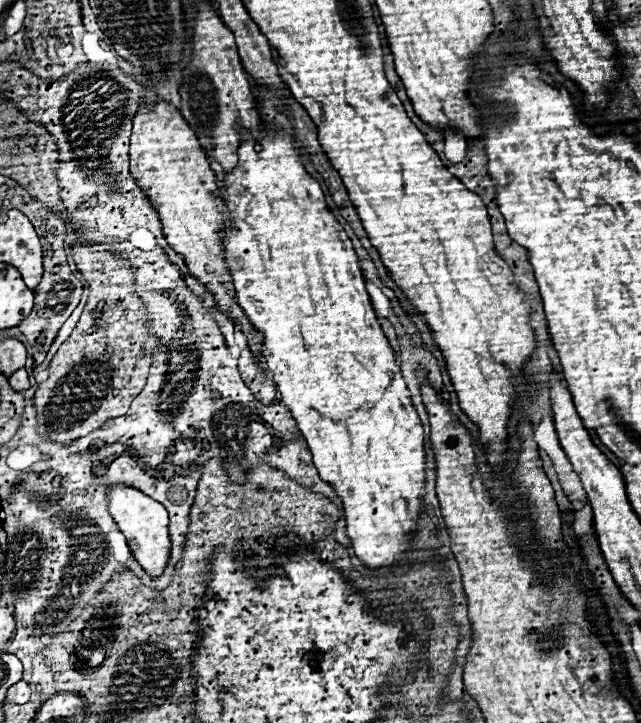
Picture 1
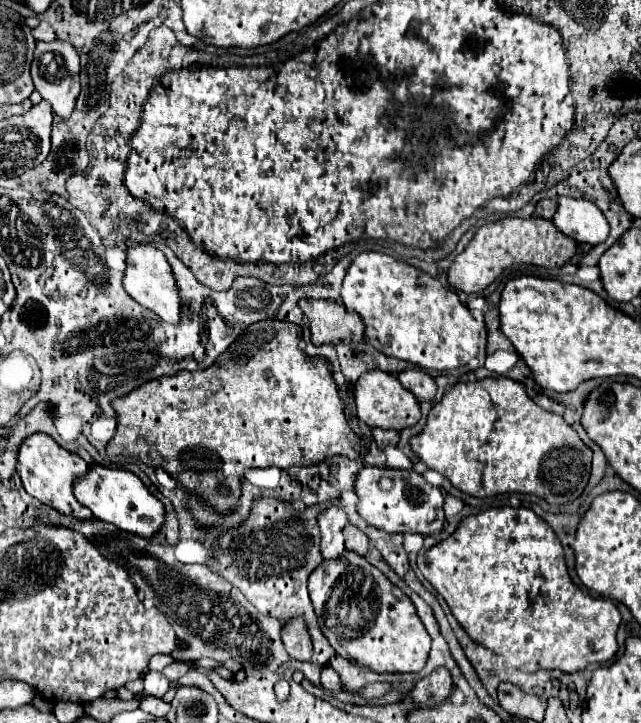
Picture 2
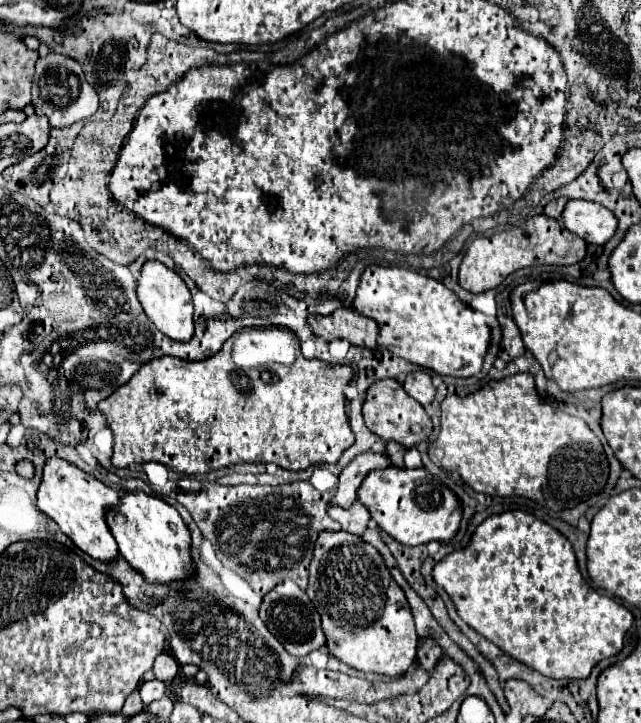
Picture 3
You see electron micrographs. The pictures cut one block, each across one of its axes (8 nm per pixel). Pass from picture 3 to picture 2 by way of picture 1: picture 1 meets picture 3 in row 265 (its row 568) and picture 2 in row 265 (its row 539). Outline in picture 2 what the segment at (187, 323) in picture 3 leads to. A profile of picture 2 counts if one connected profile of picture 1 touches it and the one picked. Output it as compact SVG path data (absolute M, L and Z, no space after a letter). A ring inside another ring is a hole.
M128 240L126 244L128 244L128 250L126 250L128 256L126 256L126 272L124 272L124 290L128 292L128 296L134 298L144 308L152 310L154 314L158 314L162 320L172 324L178 322L178 314L180 314L178 288L164 252L146 242Z

